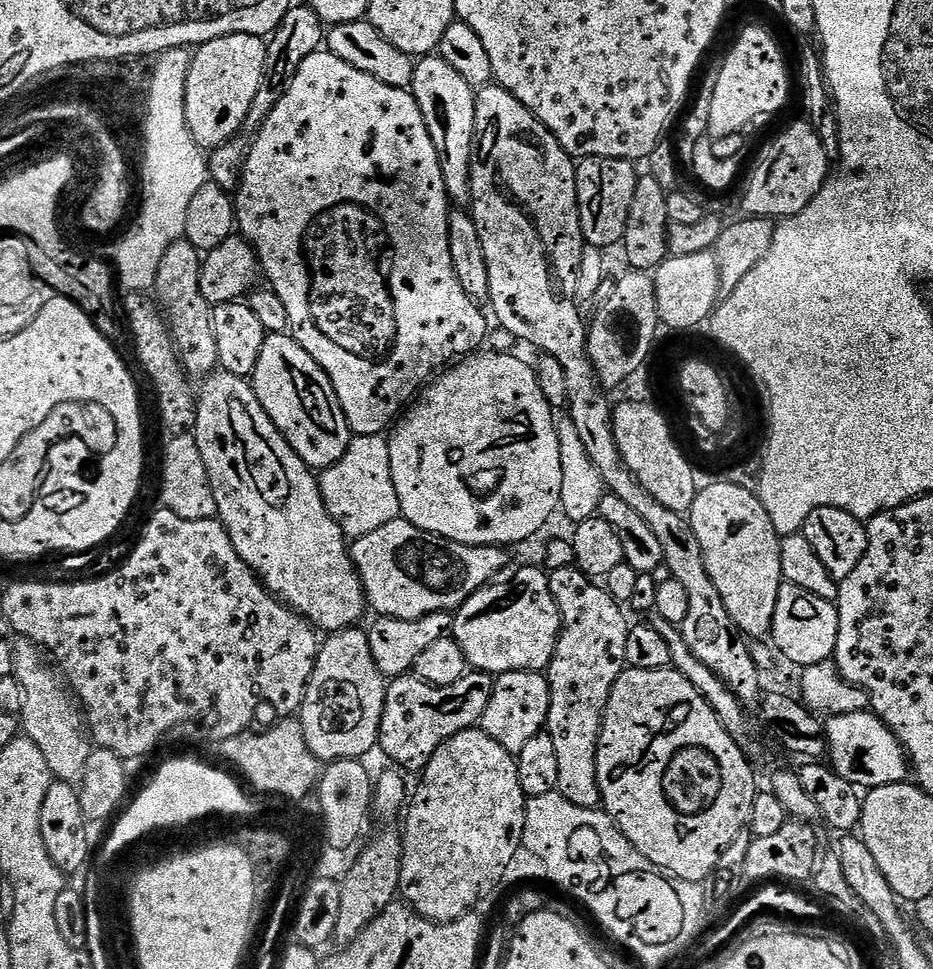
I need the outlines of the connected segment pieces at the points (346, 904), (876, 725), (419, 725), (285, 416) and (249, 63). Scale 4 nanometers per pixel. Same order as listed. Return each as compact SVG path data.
M399 831L384 832L373 844L365 843L359 849L360 857L356 865L342 876L340 893L342 894L342 910L338 910L338 926L334 926L333 941L340 946L347 946L386 910L398 896L400 891L400 875L402 874L402 858L404 845Z
M870 710L831 716L825 721L825 739L832 767L840 777L862 790L905 783L910 776L910 761L900 740L887 724Z
M469 670L458 682L450 686L434 686L420 680L414 674L397 676L388 684L386 702L382 710L382 726L378 741L379 751L384 751L400 770L409 768L419 773L434 758L434 750L442 746L454 734L462 734L468 728L479 725L486 706L490 706L490 694L494 694L495 679L491 672Z
M288 334L265 335L258 366L250 377L258 402L288 440L289 446L313 470L330 467L350 446L353 433L330 378Z
M230 34L214 38L195 49L192 65L186 78L186 126L199 148L211 150L222 146L243 129L244 119L250 114L254 94L258 94L264 80L264 67L268 61L268 45L261 37L250 34Z

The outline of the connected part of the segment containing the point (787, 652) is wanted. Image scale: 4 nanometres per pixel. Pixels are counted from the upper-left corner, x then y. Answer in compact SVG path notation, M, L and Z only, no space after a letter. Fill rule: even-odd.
M781 583L778 590L778 606L774 606L774 622L770 633L775 651L792 664L807 666L823 660L832 660L838 642L839 612L836 605L803 589L800 585Z

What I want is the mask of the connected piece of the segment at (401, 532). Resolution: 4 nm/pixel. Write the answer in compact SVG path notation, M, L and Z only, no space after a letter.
M403 518L386 522L386 526L378 526L378 530L370 530L370 534L365 536L355 537L351 541L350 551L356 573L364 587L367 607L371 611L373 608L377 617L389 616L403 620L417 620L426 618L426 614L439 612L455 613L477 590L489 587L508 564L508 556L504 553L507 551L503 547L454 542L450 538L430 534Z

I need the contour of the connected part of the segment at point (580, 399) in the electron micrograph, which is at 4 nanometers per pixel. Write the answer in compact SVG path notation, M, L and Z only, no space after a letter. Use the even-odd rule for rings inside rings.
M495 82L483 85L476 93L476 130L478 143L472 161L470 215L478 226L482 250L486 254L486 268L490 275L488 302L489 305L492 304L497 325L508 330L517 341L526 342L540 349L538 351L541 353L552 356L560 363L562 370L566 370L566 412L577 426L579 437L586 446L586 453L598 468L605 489L611 495L622 498L626 506L631 506L637 514L646 518L646 526L654 530L664 551L664 568L672 571L669 572L671 579L686 586L686 594L690 597L690 614L686 614L686 622L679 625L680 633L686 638L686 646L690 646L696 657L702 658L702 662L706 662L706 666L710 666L714 674L728 683L728 689L740 699L745 709L752 710L762 700L762 672L751 657L749 641L730 618L722 602L722 594L718 594L718 586L714 586L706 570L702 546L698 542L698 534L694 534L691 519L662 506L662 502L658 502L658 498L654 498L654 494L650 494L650 490L646 490L642 482L638 482L638 478L634 478L631 470L624 465L618 442L614 438L614 404L613 401L608 401L609 393L600 383L600 376L592 365L592 359L588 357L587 323L576 302L580 287L580 263L586 247L576 189L577 161L568 155L551 130L533 112L526 110L526 106L522 106L522 102L518 102L518 98L510 94L510 90Z

